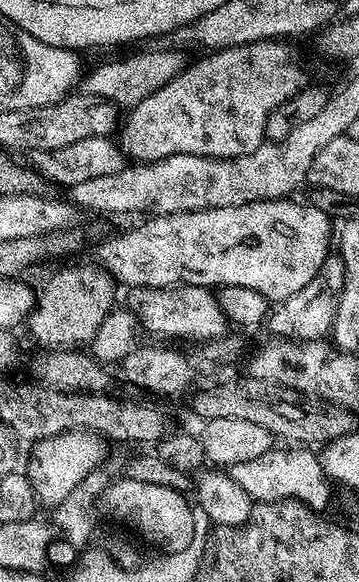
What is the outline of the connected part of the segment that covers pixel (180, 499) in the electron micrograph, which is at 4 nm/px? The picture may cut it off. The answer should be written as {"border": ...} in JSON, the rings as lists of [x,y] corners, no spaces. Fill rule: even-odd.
{"border":[[[128,476],[118,477],[105,491],[103,506],[110,510],[121,522],[130,522],[141,529],[141,534],[149,542],[158,546],[158,551],[174,554],[183,552],[187,544],[197,534],[197,525],[193,519],[194,507],[184,498],[180,489],[159,484],[143,484],[131,480]]]}

